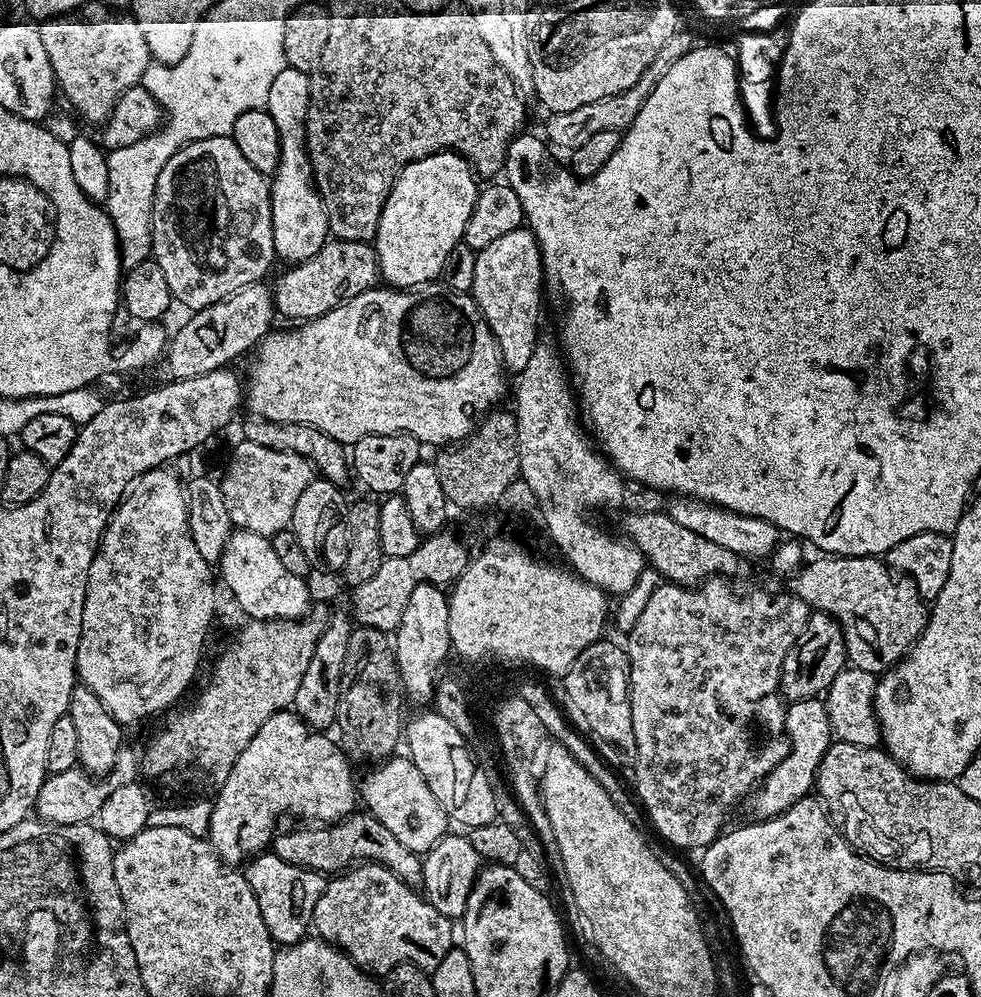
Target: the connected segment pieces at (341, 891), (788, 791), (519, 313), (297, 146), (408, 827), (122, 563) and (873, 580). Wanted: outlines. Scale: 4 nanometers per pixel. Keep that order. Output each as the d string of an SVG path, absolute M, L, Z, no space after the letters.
M360 862L333 875L325 883L322 898L318 898L318 906L314 906L311 931L319 939L346 953L369 976L384 978L399 964L413 964L432 973L438 962L442 962L442 958L446 958L446 954L454 947L452 926L451 919L440 914L413 885L402 882L398 874L381 864Z
M813 698L810 700L791 701L784 713L784 732L788 735L788 753L786 758L782 758L782 762L778 762L778 766L774 766L774 770L770 770L770 774L765 780L760 781L746 797L748 812L752 815L749 817L756 822L781 816L783 812L790 810L790 806L794 806L799 800L805 799L813 791L818 766L822 762L826 750L834 742L834 733L830 726L828 711L824 709L823 699Z
M531 228L510 230L510 234L502 234L502 238L477 251L470 295L494 334L500 358L509 373L526 370L526 362L534 354L538 343L536 331L540 328L540 291L545 288L544 260Z
M287 66L274 78L270 86L270 98L266 111L278 126L280 139L280 161L270 180L272 193L272 225L274 226L274 250L284 262L308 260L320 252L321 246L330 239L328 215L324 203L312 179L312 163L308 157L306 118L310 102L309 73Z
M404 754L393 755L373 768L376 769L369 774L368 780L361 779L358 784L363 807L378 818L378 822L382 822L402 846L410 846L410 850L421 854L428 853L449 831L450 821L430 786L426 786L426 778L422 778L418 766L414 766L412 759Z
M161 466L142 474L136 483L128 489L116 511L111 513L108 524L104 527L104 536L96 547L96 555L92 557L88 585L86 586L86 598L82 606L82 634L78 642L78 654L76 655L76 674L79 683L83 687L94 690L106 706L106 710L122 726L136 724L163 708L171 709L176 699L187 690L196 676L196 667L200 664L200 655L204 652L204 639L208 636L208 627L212 624L212 615L216 612L216 584L214 579L214 568L198 554L198 546L194 546L194 538L190 534L190 522L188 521L188 501L186 499L186 488L180 480L171 472L171 467Z
M825 555L824 560L812 560L803 565L791 577L792 585L790 585L790 591L793 596L796 596L802 602L806 602L808 604L809 609L825 612L826 614L830 614L835 618L840 624L840 628L844 632L844 645L846 646L846 654L848 655L847 663L854 668L861 668L862 670L866 670L867 672L871 672L873 674L883 674L888 671L889 668L893 668L894 665L904 659L905 656L908 655L909 652L912 651L912 646L915 644L918 637L922 634L922 630L926 626L926 622L928 621L929 609L926 607L926 601L923 596L921 596L920 591L917 590L912 585L911 580L907 578L901 578L897 573L893 572L891 568L888 567L887 563L883 559L877 558L875 556L829 556Z

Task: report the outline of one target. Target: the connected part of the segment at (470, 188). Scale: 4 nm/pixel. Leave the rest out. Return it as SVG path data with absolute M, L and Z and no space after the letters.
M435 152L421 160L410 162L401 170L400 177L394 182L384 203L374 241L380 280L387 287L397 290L419 288L433 283L443 273L446 257L456 244L463 241L466 222L470 222L478 191L475 179L477 177L472 165L459 152Z

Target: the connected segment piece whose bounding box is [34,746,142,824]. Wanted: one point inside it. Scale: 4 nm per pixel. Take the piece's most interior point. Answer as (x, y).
(71, 796)

